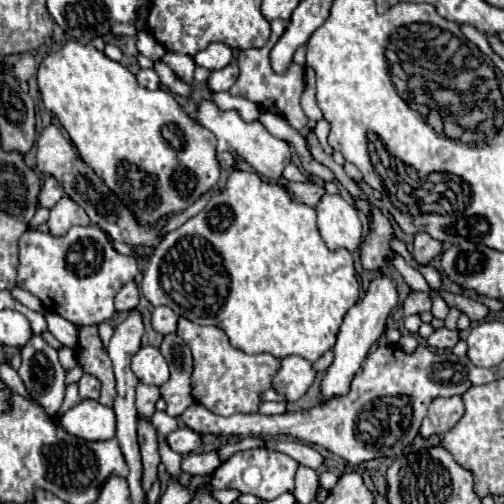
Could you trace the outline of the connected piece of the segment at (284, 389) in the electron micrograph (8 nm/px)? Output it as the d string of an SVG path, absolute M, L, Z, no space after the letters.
M288 356L280 362L280 370L272 376L272 388L284 396L286 402L296 402L314 382L314 370L304 358Z

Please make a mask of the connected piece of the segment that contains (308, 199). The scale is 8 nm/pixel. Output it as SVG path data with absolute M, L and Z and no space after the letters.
M292 182L288 186L288 192L294 202L306 206L316 206L316 202L326 194L326 190L320 184L312 184L312 182Z

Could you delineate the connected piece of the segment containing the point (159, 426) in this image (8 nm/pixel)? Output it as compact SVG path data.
M156 412L154 418L152 418L152 426L154 426L160 434L168 436L170 432L174 432L174 430L178 428L178 420L172 418L172 416L168 416L166 412Z

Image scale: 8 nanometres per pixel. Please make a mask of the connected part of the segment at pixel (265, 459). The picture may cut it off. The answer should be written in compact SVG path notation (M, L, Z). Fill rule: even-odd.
M254 448L234 454L230 460L222 462L210 478L210 484L218 490L234 488L240 494L254 494L262 500L274 500L284 492L294 492L294 474L298 470L298 462L282 452L272 452L266 448Z

